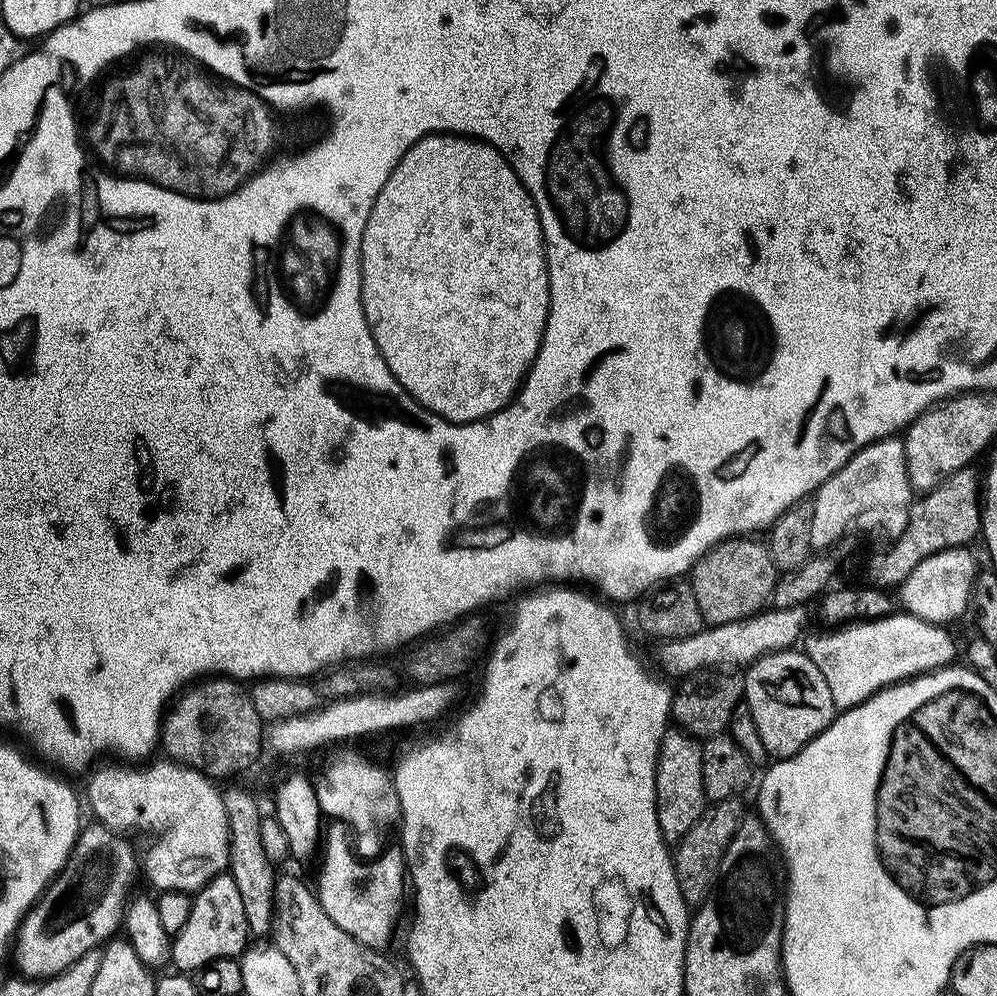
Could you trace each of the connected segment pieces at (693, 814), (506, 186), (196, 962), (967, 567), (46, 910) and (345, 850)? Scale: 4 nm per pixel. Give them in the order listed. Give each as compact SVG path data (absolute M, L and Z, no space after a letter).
M683 730L665 731L656 759L656 813L665 841L678 842L706 807L702 782L702 744Z
M434 132L430 136L422 137L394 166L390 178L386 178L386 186L378 190L378 198L374 198L374 206L370 210L370 218L366 218L366 230L362 230L362 250L360 251L360 297L362 298L362 310L366 314L366 322L370 326L370 334L374 334L374 342L386 362L390 366L390 374L398 378L398 382L404 391L419 402L426 410L430 410L434 415L441 416L451 424L473 424L475 420L484 420L488 416L494 415L507 405L511 404L516 393L519 392L524 378L527 376L532 364L536 361L536 355L540 349L540 343L546 330L548 321L548 303L550 302L550 290L548 289L548 255L544 253L544 231L540 225L540 215L536 209L536 203L532 200L532 195L526 190L526 186L520 181L520 175L510 166L510 162L503 156L493 144L488 144L485 140L478 140L471 136L457 136L451 132Z
M227 874L218 875L191 899L185 925L172 936L171 967L176 967L173 969L180 974L194 974L206 966L206 962L214 962L214 958L243 956L250 944L250 929L246 922L246 910L242 910L242 894L238 894L234 878Z
M967 547L944 549L927 557L920 565L910 571L910 576L899 584L898 600L903 611L910 616L917 616L919 620L927 620L930 624L945 625L948 621L956 620L960 615L967 613L972 599L972 584L976 581L978 567L976 560L968 553Z
M92 822L92 825L81 827L80 836L72 848L72 854L56 879L49 884L43 896L24 915L14 937L14 960L20 967L21 977L49 978L64 972L72 963L78 962L87 951L100 948L105 942L113 939L121 927L124 910L133 891L132 883L138 880L138 852L132 849L127 835L113 832L105 824Z
M336 822L329 824L322 840L320 873L314 883L322 910L326 910L326 914L330 914L332 921L342 926L350 938L362 942L368 948L387 949L387 944L396 932L400 915L406 912L406 865L403 851L399 847L384 848L376 859L361 859L347 843L344 845L345 829L340 829L341 825Z

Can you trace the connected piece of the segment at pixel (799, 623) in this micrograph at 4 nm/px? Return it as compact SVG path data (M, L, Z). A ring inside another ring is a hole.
M773 607L772 612L762 610L755 616L749 616L746 620L730 622L729 624L717 624L706 626L698 634L687 636L681 640L669 640L661 643L660 660L668 672L684 672L680 674L691 674L705 670L716 670L721 666L736 666L740 663L747 666L759 656L767 652L778 652L788 650L800 636L804 628L803 607L778 608Z

